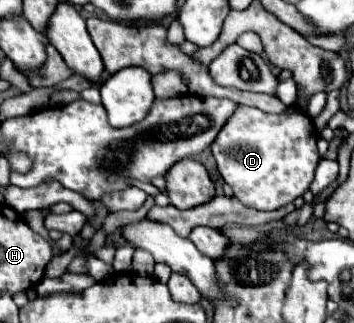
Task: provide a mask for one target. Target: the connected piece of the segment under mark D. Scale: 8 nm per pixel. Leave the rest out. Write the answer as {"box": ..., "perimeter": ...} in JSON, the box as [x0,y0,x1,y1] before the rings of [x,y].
{"box":[210,106,320,210],"perimeter":[[[238,106],[210,148],[224,182],[232,186],[240,202],[258,210],[274,210],[294,202],[294,198],[308,190],[320,160],[316,140],[318,130],[314,122],[296,106],[290,106],[282,114],[266,114],[252,106]]]}

